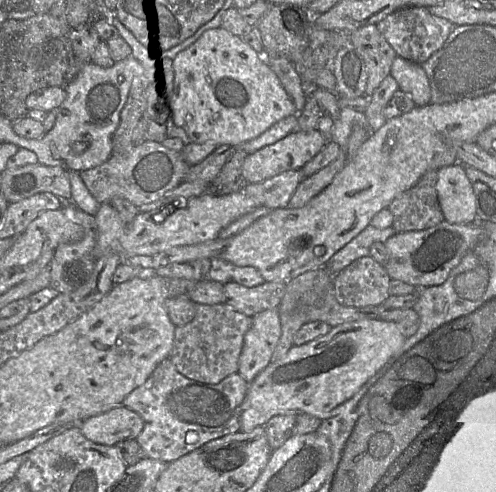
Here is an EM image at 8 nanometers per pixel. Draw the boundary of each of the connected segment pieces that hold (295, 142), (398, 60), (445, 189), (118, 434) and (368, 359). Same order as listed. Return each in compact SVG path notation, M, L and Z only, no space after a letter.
M294 131L248 155L242 175L248 184L263 182L289 170L302 169L327 144L320 131Z
M397 56L391 65L390 76L397 81L399 89L412 98L416 106L430 103L430 83L421 64Z
M457 161L437 171L436 191L444 219L452 223L476 221L475 191L464 165Z
M120 405L89 417L77 426L88 440L115 446L120 441L136 439L143 430L144 421L138 413Z
M364 319L347 322L315 340L303 345L293 345L285 357L272 361L253 381L240 410L240 431L249 432L274 416L307 413L324 419L333 409L349 401L386 364L392 364L394 355L404 344L406 337L399 326L381 319Z

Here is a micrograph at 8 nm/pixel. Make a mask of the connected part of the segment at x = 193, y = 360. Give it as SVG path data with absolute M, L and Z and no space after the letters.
M226 303L216 305L197 304L194 319L185 326L176 327L172 352L169 356L177 371L185 377L207 384L217 384L238 371L239 358L246 333L252 326L249 317Z

